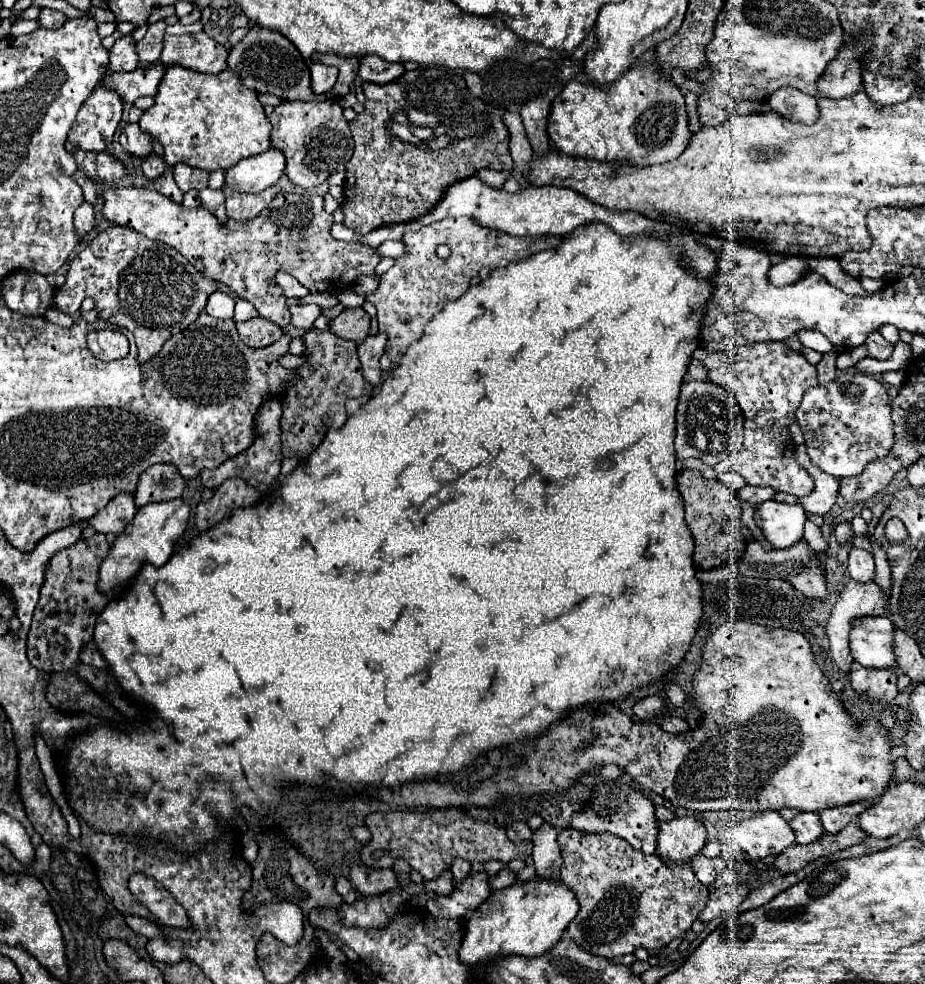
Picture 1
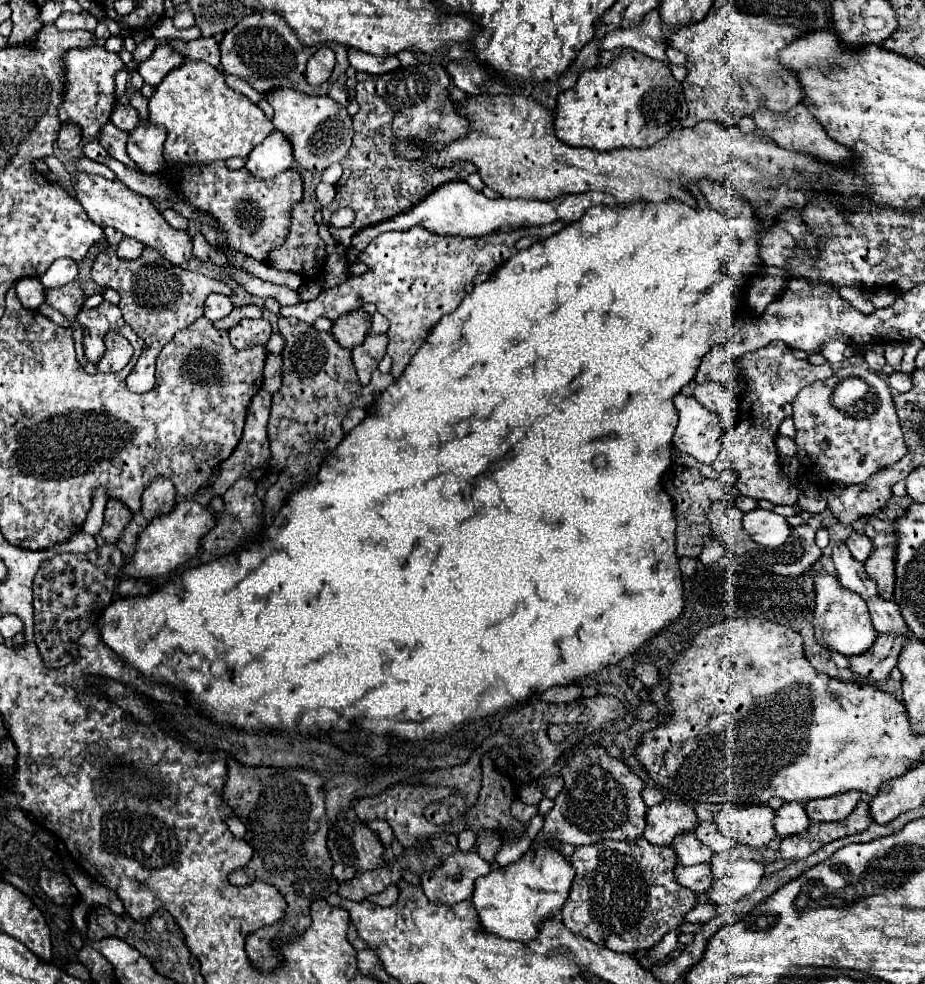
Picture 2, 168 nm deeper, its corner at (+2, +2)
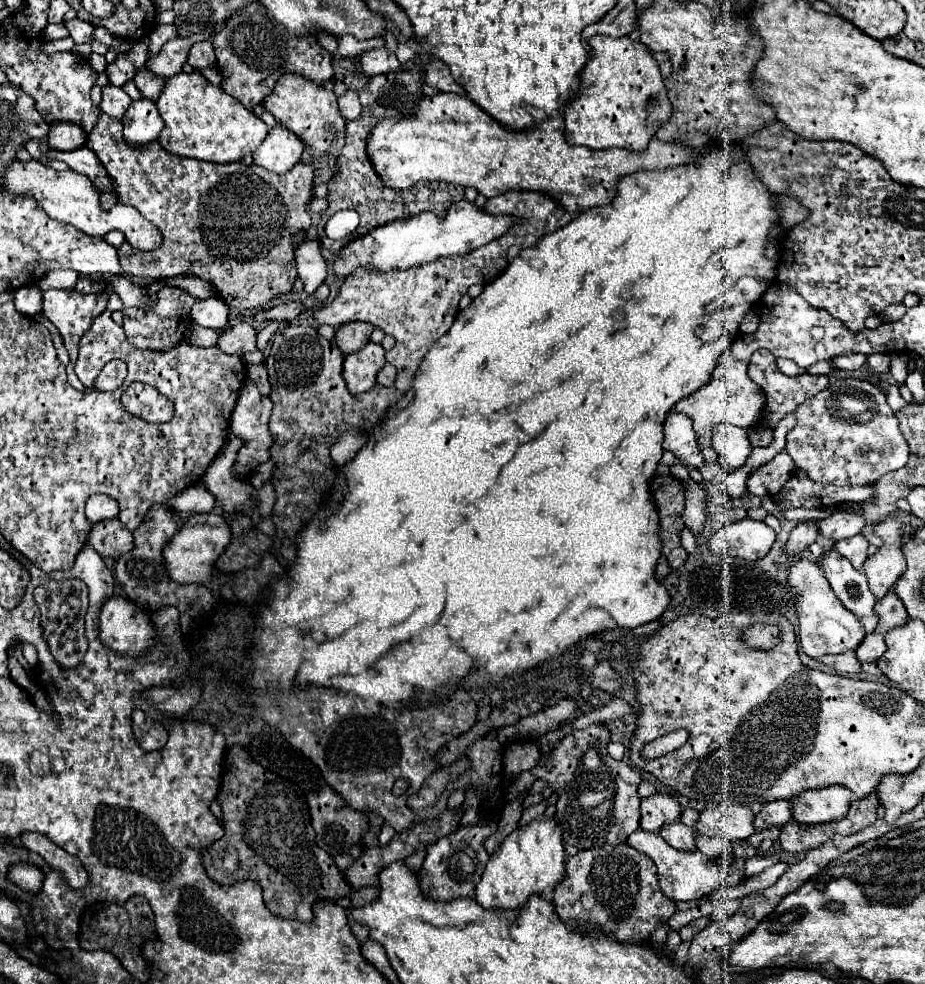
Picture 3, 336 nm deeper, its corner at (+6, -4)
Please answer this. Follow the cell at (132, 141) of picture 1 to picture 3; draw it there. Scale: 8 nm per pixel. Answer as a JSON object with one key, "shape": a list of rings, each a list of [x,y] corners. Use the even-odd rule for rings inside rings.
{"shape":[[[105,86],[105,88],[103,88],[103,100],[101,100],[99,108],[101,108],[103,114],[121,120],[121,118],[125,116],[125,112],[127,112],[127,108],[129,108],[131,102],[133,102],[133,100],[127,96],[127,92],[125,92],[123,88]]]}

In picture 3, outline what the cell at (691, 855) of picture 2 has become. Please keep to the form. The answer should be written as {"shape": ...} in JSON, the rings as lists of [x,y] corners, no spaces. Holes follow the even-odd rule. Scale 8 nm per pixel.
{"shape":[[[681,822],[665,826],[665,830],[661,830],[659,834],[669,846],[673,846],[673,848],[677,848],[681,852],[685,852],[685,850],[695,852],[697,850],[697,844],[695,844],[695,838],[693,838],[693,830],[687,828],[685,824],[681,824]]]}

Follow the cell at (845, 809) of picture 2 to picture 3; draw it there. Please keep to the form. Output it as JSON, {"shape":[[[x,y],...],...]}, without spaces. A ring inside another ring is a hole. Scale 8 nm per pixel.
{"shape":[[[831,786],[831,790],[809,790],[809,794],[799,794],[793,798],[793,820],[799,824],[825,824],[833,820],[845,818],[849,804],[853,800],[853,794],[841,786]]]}

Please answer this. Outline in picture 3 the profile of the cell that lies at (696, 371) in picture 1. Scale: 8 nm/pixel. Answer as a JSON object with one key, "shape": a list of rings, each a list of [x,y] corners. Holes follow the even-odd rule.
{"shape":[[[719,424],[717,430],[713,430],[711,446],[719,454],[719,464],[723,470],[735,470],[743,466],[753,450],[747,430],[731,424]]]}

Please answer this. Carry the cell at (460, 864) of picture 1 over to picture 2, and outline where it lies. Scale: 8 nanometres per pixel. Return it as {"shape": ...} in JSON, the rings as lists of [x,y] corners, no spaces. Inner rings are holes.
{"shape":[[[463,830],[463,832],[459,834],[459,850],[467,852],[467,850],[471,850],[473,846],[475,846],[475,832],[473,832],[473,830]]]}

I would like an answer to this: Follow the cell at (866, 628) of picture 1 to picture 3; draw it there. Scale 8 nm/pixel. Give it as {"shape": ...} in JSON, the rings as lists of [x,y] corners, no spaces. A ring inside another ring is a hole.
{"shape":[[[793,558],[787,580],[793,586],[793,596],[799,614],[799,642],[809,658],[819,660],[825,654],[849,652],[863,642],[867,632],[861,626],[861,620],[857,620],[857,616],[847,610],[841,600],[833,594],[827,578],[821,574],[821,568],[817,564],[803,558]]]}

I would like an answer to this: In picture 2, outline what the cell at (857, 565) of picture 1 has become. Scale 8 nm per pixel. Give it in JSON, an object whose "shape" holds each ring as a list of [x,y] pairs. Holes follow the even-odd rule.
{"shape":[[[851,532],[849,538],[845,540],[845,544],[849,546],[853,558],[859,560],[859,562],[865,562],[867,556],[871,554],[871,550],[873,550],[873,542],[871,542],[871,538],[865,536],[865,534],[861,534],[861,532]]]}

